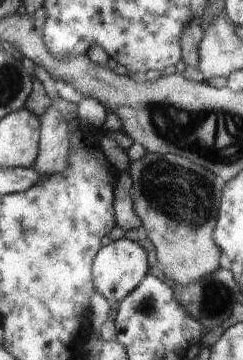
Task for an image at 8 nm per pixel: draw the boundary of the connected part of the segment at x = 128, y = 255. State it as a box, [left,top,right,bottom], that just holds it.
[94,237,148,304]

